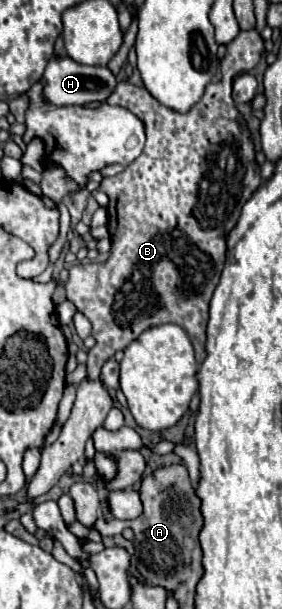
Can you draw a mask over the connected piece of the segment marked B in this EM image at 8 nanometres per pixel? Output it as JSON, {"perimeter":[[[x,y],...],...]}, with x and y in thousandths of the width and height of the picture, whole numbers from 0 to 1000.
{"perimeter":[[[457,133],[422,136],[415,146],[408,146],[408,153],[394,153],[394,159],[387,159],[379,166],[387,166],[394,172],[450,176],[457,182],[472,182],[472,186],[514,202],[521,235],[514,235],[507,251],[500,251],[436,284],[422,284],[422,287],[408,287],[408,291],[372,291],[372,294],[358,297],[358,314],[372,314],[379,323],[387,323],[387,337],[379,337],[379,360],[387,360],[387,363],[379,363],[379,373],[387,373],[387,386],[394,386],[394,399],[401,399],[401,402],[394,402],[394,412],[387,412],[387,425],[379,425],[372,432],[280,432],[280,435],[259,435],[259,438],[245,442],[238,491],[273,504],[280,514],[294,514],[294,517],[323,527],[323,534],[330,534],[330,553],[337,553],[344,567],[316,576],[309,619],[301,619],[301,622],[280,629],[280,635],[273,635],[273,655],[266,655],[266,662],[259,662],[259,672],[252,672],[252,681],[245,681],[238,695],[230,695],[223,704],[216,704],[209,721],[202,721],[188,731],[174,731],[167,737],[152,737],[145,764],[138,764],[124,783],[117,783],[117,787],[96,793],[96,800],[89,800],[89,803],[96,803],[96,813],[89,813],[89,823],[96,823],[96,826],[124,826],[131,816],[174,810],[174,803],[181,803],[188,796],[202,796],[202,790],[216,787],[216,780],[238,777],[238,770],[252,770],[252,764],[259,764],[266,757],[294,754],[294,741],[301,741],[309,721],[330,714],[330,708],[337,708],[344,701],[365,698],[365,691],[372,691],[387,672],[401,668],[401,658],[394,658],[394,649],[379,645],[379,639],[372,639],[372,632],[365,632],[365,626],[358,626],[358,603],[365,603],[365,596],[372,596],[379,589],[394,589],[394,586],[408,583],[415,573],[443,573],[472,557],[486,557],[486,553],[493,553],[514,540],[528,540],[528,537],[578,534],[578,530],[621,530],[621,534],[649,537],[649,540],[670,547],[670,553],[684,553],[677,560],[684,560],[684,570],[691,570],[691,583],[706,583],[699,593],[713,596],[713,593],[727,589],[727,540],[734,540],[734,524],[741,524],[741,521],[734,521],[734,511],[741,511],[748,484],[755,484],[755,478],[762,478],[762,471],[770,471],[770,465],[777,465],[777,452],[784,452],[791,435],[798,435],[798,409],[805,409],[805,406],[798,406],[798,386],[805,386],[805,383],[826,376],[826,369],[840,366],[862,333],[869,333],[869,330],[890,323],[890,317],[926,304],[918,271],[911,271],[911,264],[904,264],[904,245],[897,245],[890,225],[883,225],[883,215],[876,215],[876,209],[869,209],[869,202],[862,202],[862,192],[848,189],[840,176],[833,176],[833,169],[826,169],[826,163],[819,163],[819,140],[812,140],[812,136],[798,136],[798,133],[741,136],[734,146],[727,146],[727,156],[713,159],[713,166],[699,166],[699,169],[677,176],[677,182],[663,182],[663,186],[635,186],[635,182],[613,182],[613,179],[571,172],[514,143],[479,143],[479,140],[465,140]]]}

